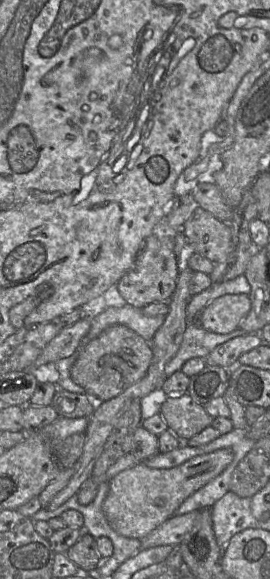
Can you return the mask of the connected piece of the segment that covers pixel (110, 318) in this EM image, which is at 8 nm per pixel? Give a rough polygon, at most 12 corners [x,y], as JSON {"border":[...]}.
{"border":[[128,303],[92,318],[83,344],[116,324],[150,342],[164,316],[147,316]]}

